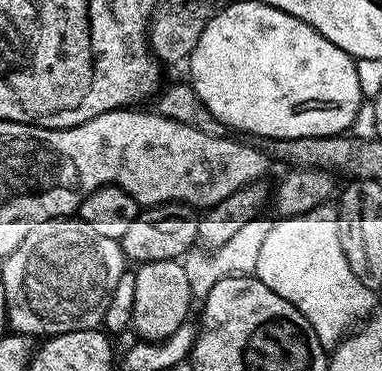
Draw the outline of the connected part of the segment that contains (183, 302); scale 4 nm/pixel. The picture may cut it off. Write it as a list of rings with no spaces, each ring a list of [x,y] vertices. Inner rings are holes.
[[[154,260],[141,262],[134,273],[134,312],[131,329],[145,342],[160,342],[168,338],[182,323],[189,321],[188,309],[194,295],[190,280],[186,280],[186,268],[180,260]]]

